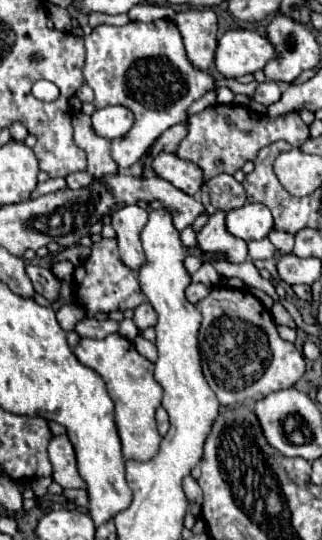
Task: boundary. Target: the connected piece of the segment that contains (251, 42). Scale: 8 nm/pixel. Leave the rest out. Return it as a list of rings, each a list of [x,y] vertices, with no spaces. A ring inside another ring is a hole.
[[[241,29],[227,31],[215,51],[215,65],[223,77],[241,77],[245,73],[255,73],[269,63],[269,59],[279,59],[277,49],[267,37],[257,31]]]

